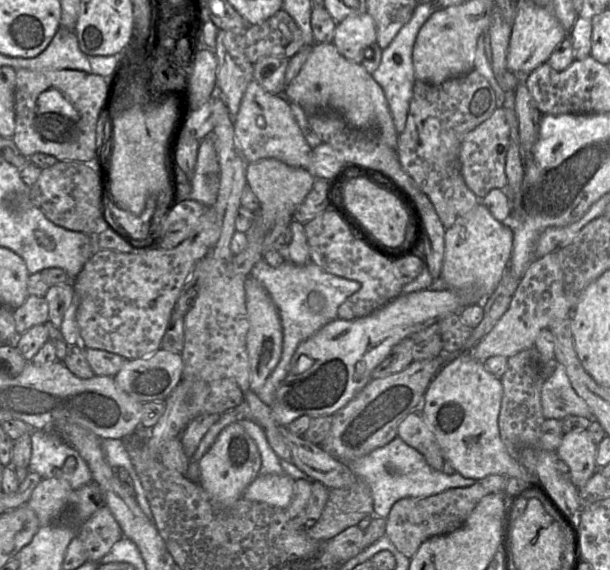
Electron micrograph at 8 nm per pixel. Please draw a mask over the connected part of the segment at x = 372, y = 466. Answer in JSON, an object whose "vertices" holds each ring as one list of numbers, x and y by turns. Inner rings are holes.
{"vertices":[[399,437,347,465,357,478,369,485,373,497,373,514,384,519,388,516,393,504,402,498,424,498,450,488,472,486,476,482,472,478,464,478,457,472,447,475,442,471,434,470,420,452]]}

